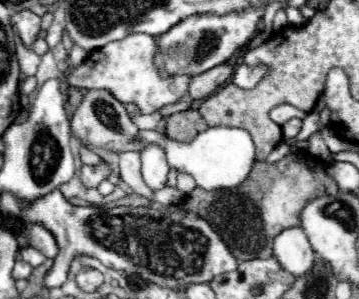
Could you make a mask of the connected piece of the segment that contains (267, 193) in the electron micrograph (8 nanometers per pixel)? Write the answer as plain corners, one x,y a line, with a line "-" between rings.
289,154
275,164
255,162
245,184
237,186
233,192
205,192
195,188
187,196
183,208
213,224
239,260
255,260
271,258
275,236
285,228
301,226
301,210
305,204
325,194
337,194
337,186
325,172
325,162
317,160
315,168
315,158
295,158

